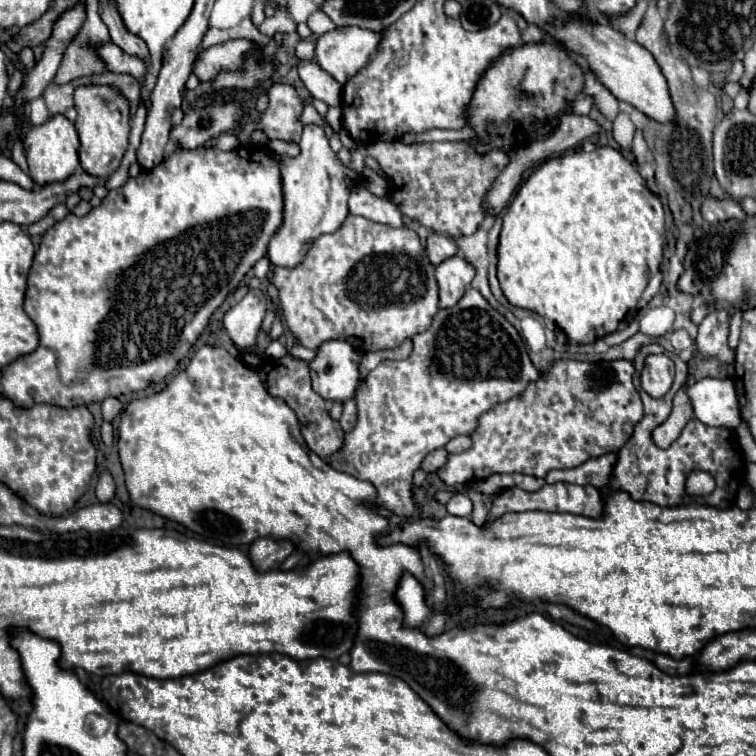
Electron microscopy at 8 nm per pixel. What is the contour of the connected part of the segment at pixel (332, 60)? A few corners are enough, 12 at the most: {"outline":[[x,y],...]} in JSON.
{"outline":[[337,27],[315,63],[343,85],[371,61],[383,29]]}

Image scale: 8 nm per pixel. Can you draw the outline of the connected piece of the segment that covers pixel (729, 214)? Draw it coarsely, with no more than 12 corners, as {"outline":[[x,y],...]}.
{"outline":[[711,195],[701,213],[711,225],[727,219],[747,219],[733,199],[719,201]]}

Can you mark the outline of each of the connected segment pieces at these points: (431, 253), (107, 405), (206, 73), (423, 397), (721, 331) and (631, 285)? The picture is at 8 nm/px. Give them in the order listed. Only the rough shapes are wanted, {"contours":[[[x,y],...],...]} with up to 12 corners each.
{"contours":[[[441,233],[427,237],[425,249],[433,265],[457,255],[455,241]],[[113,397],[101,405],[103,419],[111,421],[121,413],[123,405]],[[247,39],[201,49],[193,73],[211,81],[219,71],[239,69],[243,53],[261,51]],[[479,291],[381,361],[329,465],[415,511],[425,455],[539,371]],[[717,307],[699,325],[697,351],[729,363],[729,313]],[[617,149],[535,167],[499,235],[511,305],[577,343],[660,271],[663,205]]]}

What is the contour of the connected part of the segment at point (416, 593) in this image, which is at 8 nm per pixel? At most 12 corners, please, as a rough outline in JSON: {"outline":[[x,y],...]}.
{"outline":[[411,573],[401,575],[395,601],[403,627],[419,629],[433,615],[427,593]]}

